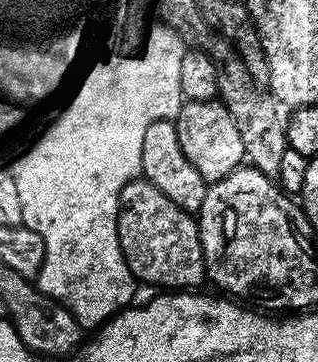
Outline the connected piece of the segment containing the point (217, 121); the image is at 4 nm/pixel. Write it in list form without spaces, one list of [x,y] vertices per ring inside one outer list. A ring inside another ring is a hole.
[[[221,101],[186,102],[176,119],[180,148],[184,148],[184,156],[192,164],[192,168],[208,184],[223,182],[223,180],[239,166],[243,165],[246,157],[244,143],[240,132]]]

